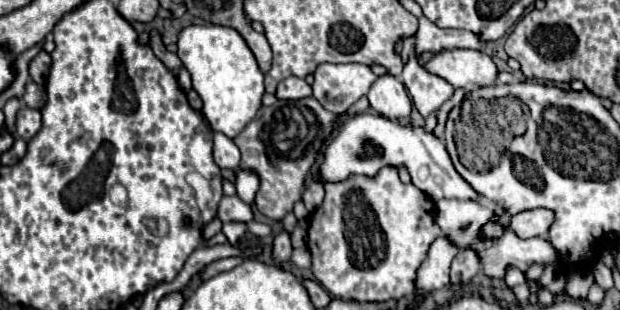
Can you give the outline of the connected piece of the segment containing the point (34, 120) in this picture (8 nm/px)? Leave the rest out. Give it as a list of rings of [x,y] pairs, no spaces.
[[[22,107],[16,117],[16,135],[24,141],[30,141],[42,127],[42,115],[38,109]]]

